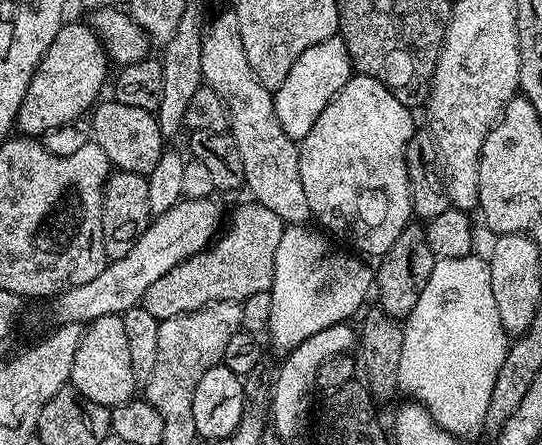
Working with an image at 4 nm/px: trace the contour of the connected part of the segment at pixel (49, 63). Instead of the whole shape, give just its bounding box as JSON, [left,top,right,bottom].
[16,20,108,139]

